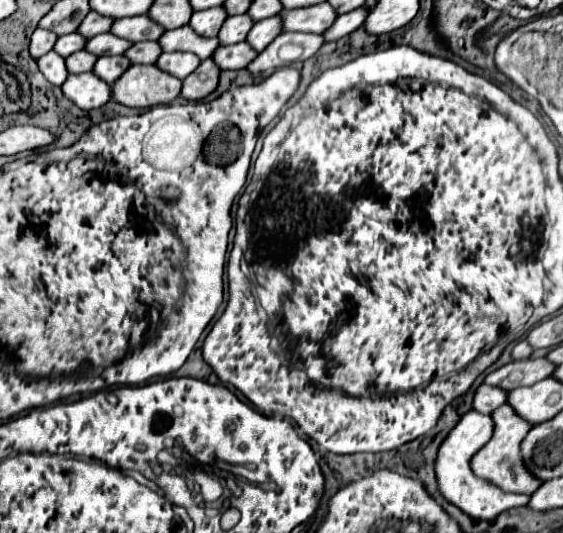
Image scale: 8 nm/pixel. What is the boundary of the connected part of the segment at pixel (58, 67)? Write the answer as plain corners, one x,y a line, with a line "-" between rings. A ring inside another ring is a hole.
48,52
42,58
38,58
38,66
40,66
40,72
46,76
46,80
56,86
62,86
64,80
68,78
66,60
56,52

